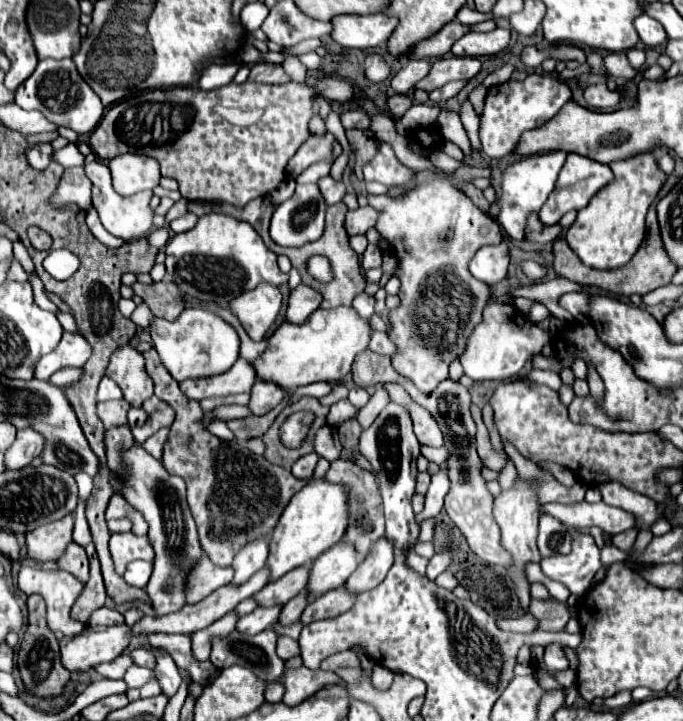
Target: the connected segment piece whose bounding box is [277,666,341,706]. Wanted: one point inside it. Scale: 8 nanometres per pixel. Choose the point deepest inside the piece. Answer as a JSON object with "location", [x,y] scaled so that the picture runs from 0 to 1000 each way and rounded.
{"location":[438,947]}

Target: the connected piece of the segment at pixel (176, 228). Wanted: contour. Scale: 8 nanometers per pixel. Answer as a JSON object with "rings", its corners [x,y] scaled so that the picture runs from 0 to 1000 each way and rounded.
{"rings":[[[274,294],[274,297],[268,297],[268,300],[262,300],[262,302],[256,302],[256,305],[250,308],[250,319],[253,319],[256,325],[265,325],[265,322],[280,319],[286,311],[288,311],[288,300],[280,297],[280,294]]]}

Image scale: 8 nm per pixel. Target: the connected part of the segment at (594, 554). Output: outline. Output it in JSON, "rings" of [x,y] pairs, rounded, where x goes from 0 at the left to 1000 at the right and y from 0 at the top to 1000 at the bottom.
{"rings":[[[835,734],[833,741],[842,745],[836,768],[794,774],[791,786],[798,799],[824,807],[839,824],[854,827],[862,818],[871,793],[880,788],[877,760],[865,741],[845,741],[840,734]]]}

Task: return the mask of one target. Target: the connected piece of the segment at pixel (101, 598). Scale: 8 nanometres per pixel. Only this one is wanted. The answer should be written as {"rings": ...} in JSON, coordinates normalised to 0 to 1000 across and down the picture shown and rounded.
{"rings":[[[133,752],[124,759],[130,779],[133,779],[133,793],[130,793],[130,804],[119,821],[119,827],[113,829],[110,840],[104,843],[104,857],[119,863],[119,865],[130,865],[130,854],[154,840],[154,832],[157,832],[157,821],[154,821],[154,813],[151,813],[151,802],[148,802],[148,786],[141,768],[141,761]]]}

